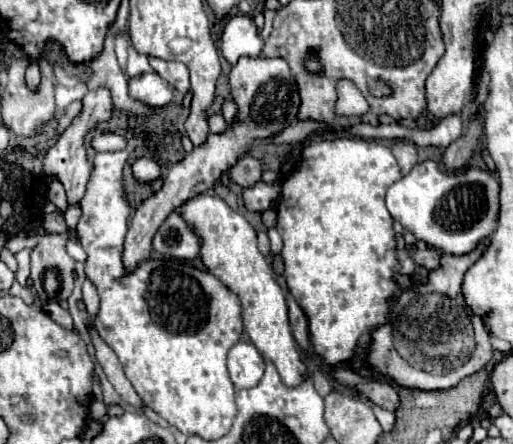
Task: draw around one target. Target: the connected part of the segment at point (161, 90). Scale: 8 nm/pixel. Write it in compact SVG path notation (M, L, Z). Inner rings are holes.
M155 72L129 78L129 92L133 98L141 100L143 104L147 104L151 108L163 108L163 106L171 104L177 96L175 88L171 88L171 84L167 84Z

